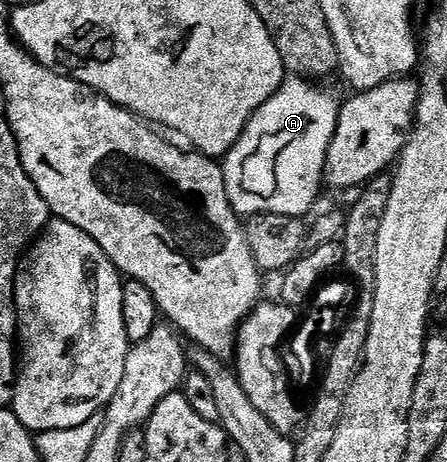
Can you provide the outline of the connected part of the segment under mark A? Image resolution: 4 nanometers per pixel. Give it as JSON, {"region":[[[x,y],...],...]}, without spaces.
{"region":[[[298,76],[285,80],[276,94],[254,111],[232,150],[222,158],[226,191],[237,215],[249,218],[257,213],[277,213],[303,218],[304,213],[313,212],[312,204],[320,193],[320,184],[323,186],[326,181],[326,155],[330,151],[330,139],[334,139],[341,107],[334,94],[316,85],[319,84]]]}

